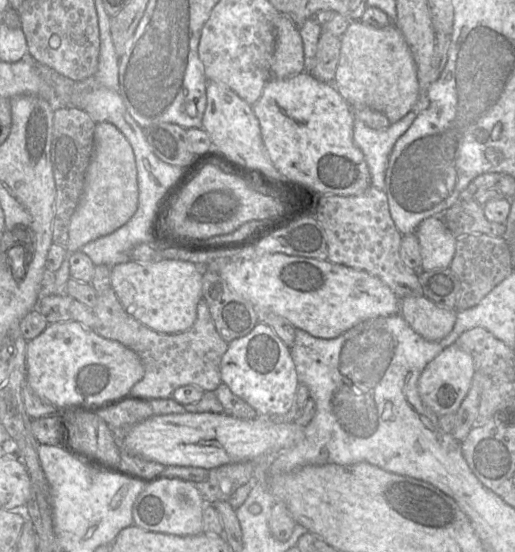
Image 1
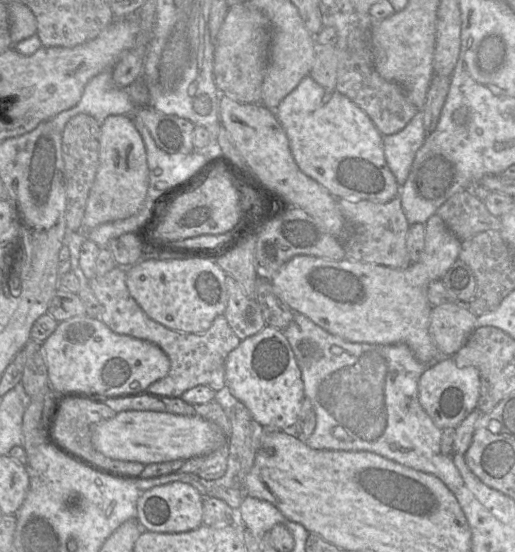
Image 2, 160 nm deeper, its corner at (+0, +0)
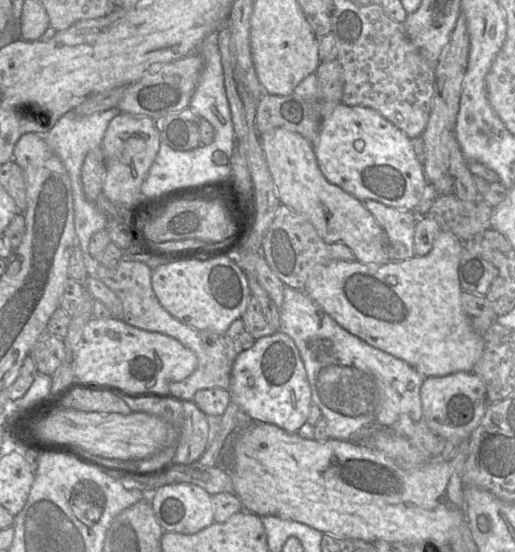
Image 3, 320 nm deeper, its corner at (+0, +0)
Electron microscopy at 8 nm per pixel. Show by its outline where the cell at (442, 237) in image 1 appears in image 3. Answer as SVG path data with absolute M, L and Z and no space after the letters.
M441 230L434 239L432 249L424 256L381 265L364 264L356 260L332 262L312 274L302 291L347 332L403 360L424 378L472 372L482 356L485 341L483 335L474 331L471 318L461 305L458 269L462 243L452 233Z

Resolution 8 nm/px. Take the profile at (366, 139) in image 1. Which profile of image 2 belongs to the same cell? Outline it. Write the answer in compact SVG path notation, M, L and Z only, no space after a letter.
M421 111L400 132L383 135L385 160L400 187L407 179L415 154L426 135Z

